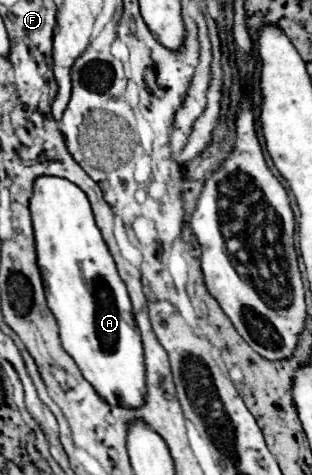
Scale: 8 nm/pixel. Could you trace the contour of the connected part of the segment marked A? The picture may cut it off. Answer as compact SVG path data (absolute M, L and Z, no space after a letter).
M38 176L32 188L30 214L34 224L36 254L38 254L38 266L40 266L42 282L46 290L46 300L54 318L58 320L62 348L74 358L84 378L96 388L96 392L108 404L124 404L132 408L142 406L144 394L146 394L146 374L144 374L144 354L142 354L140 332L132 316L132 304L126 292L126 284L118 276L116 262L106 242L102 240L88 196L74 182L66 178Z

